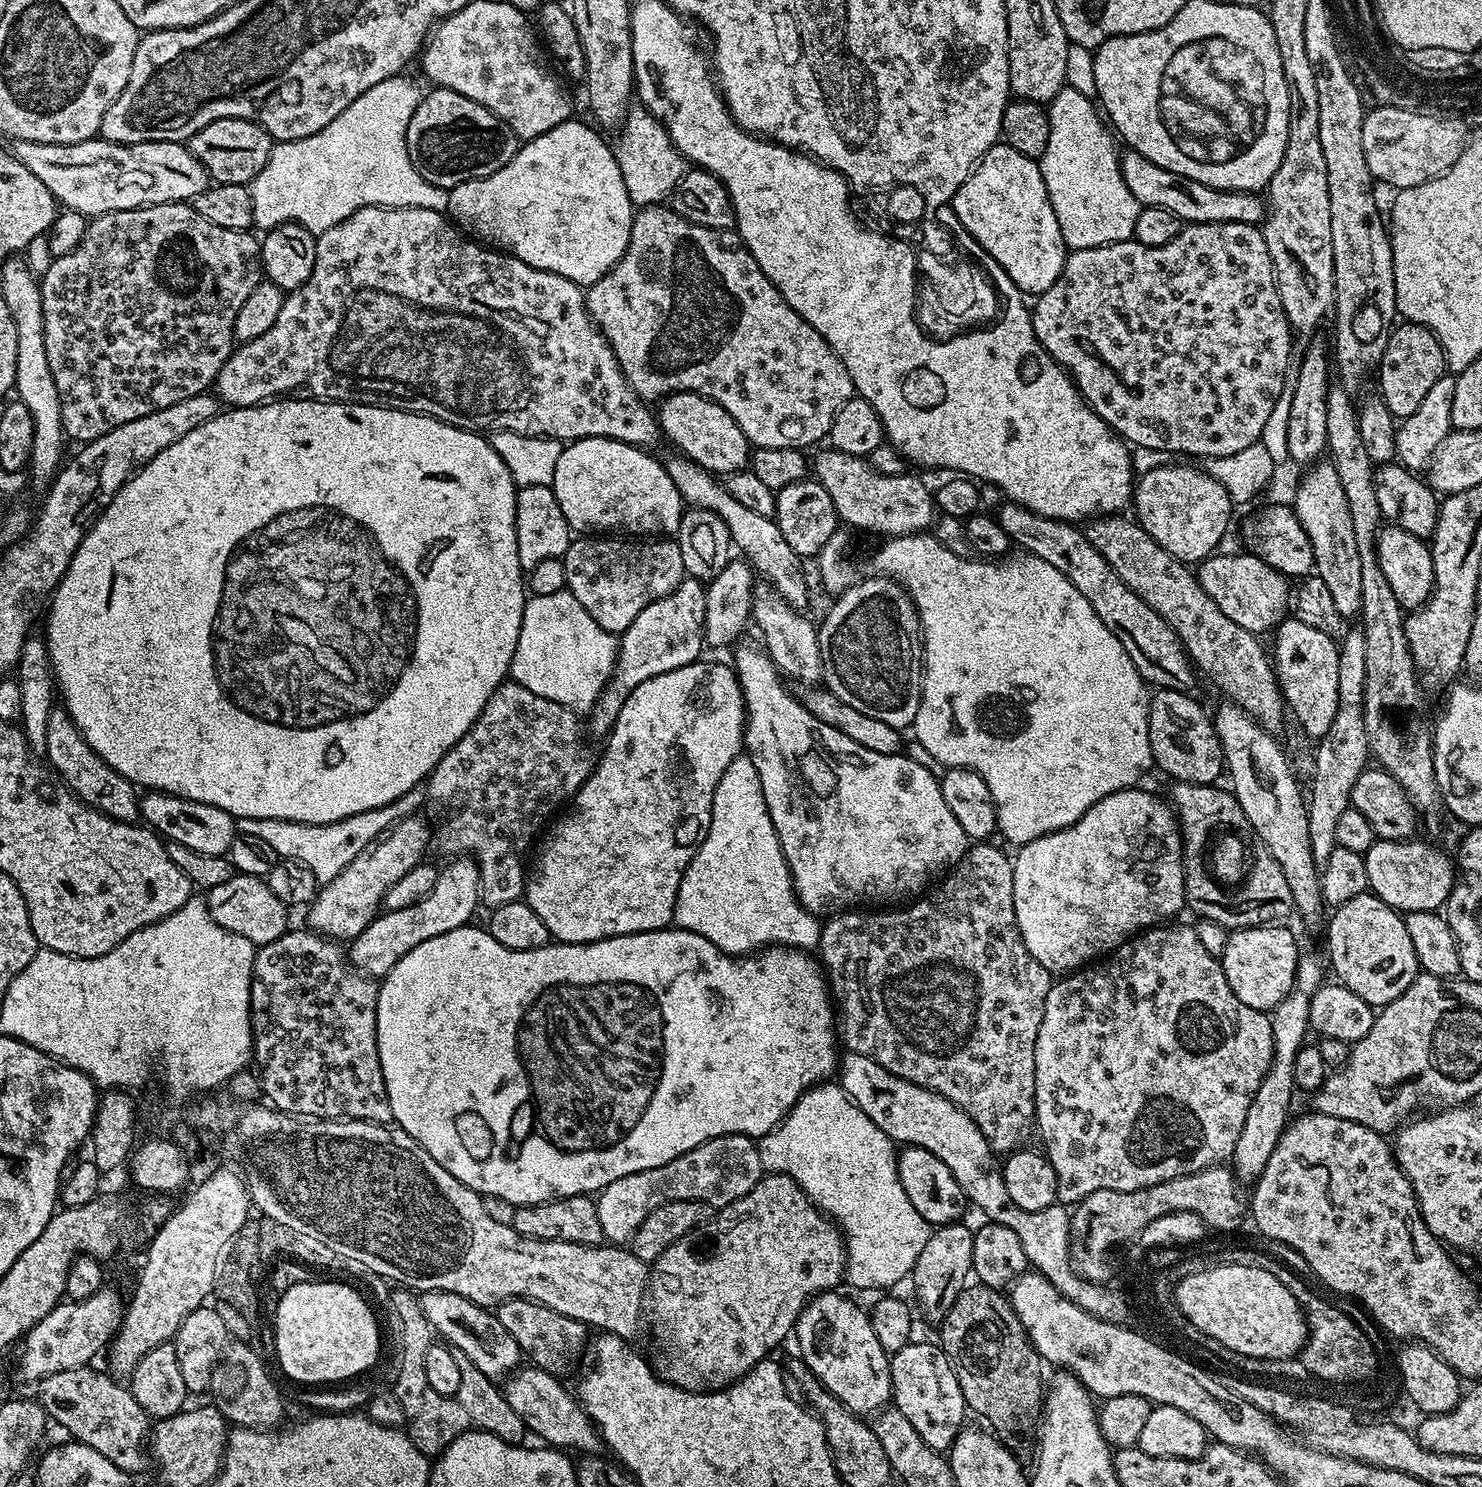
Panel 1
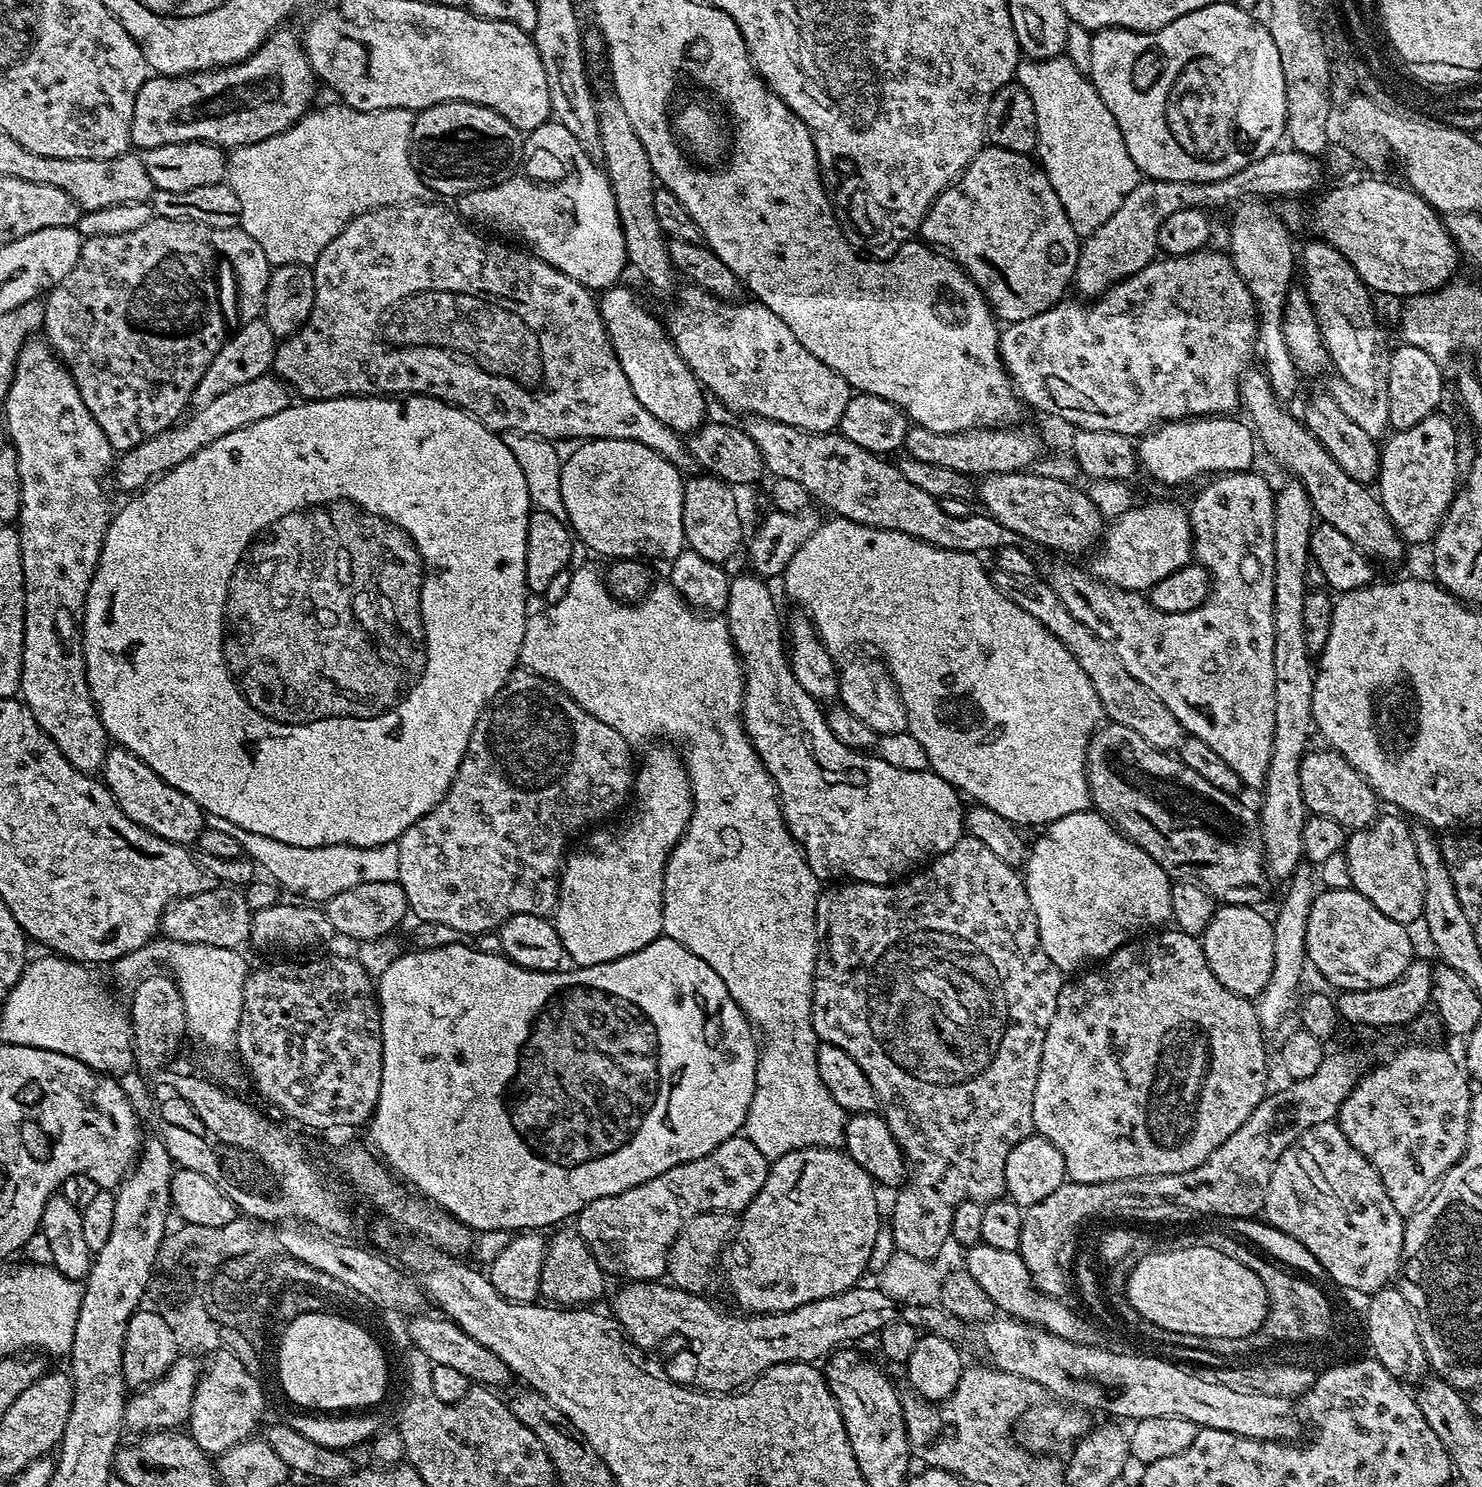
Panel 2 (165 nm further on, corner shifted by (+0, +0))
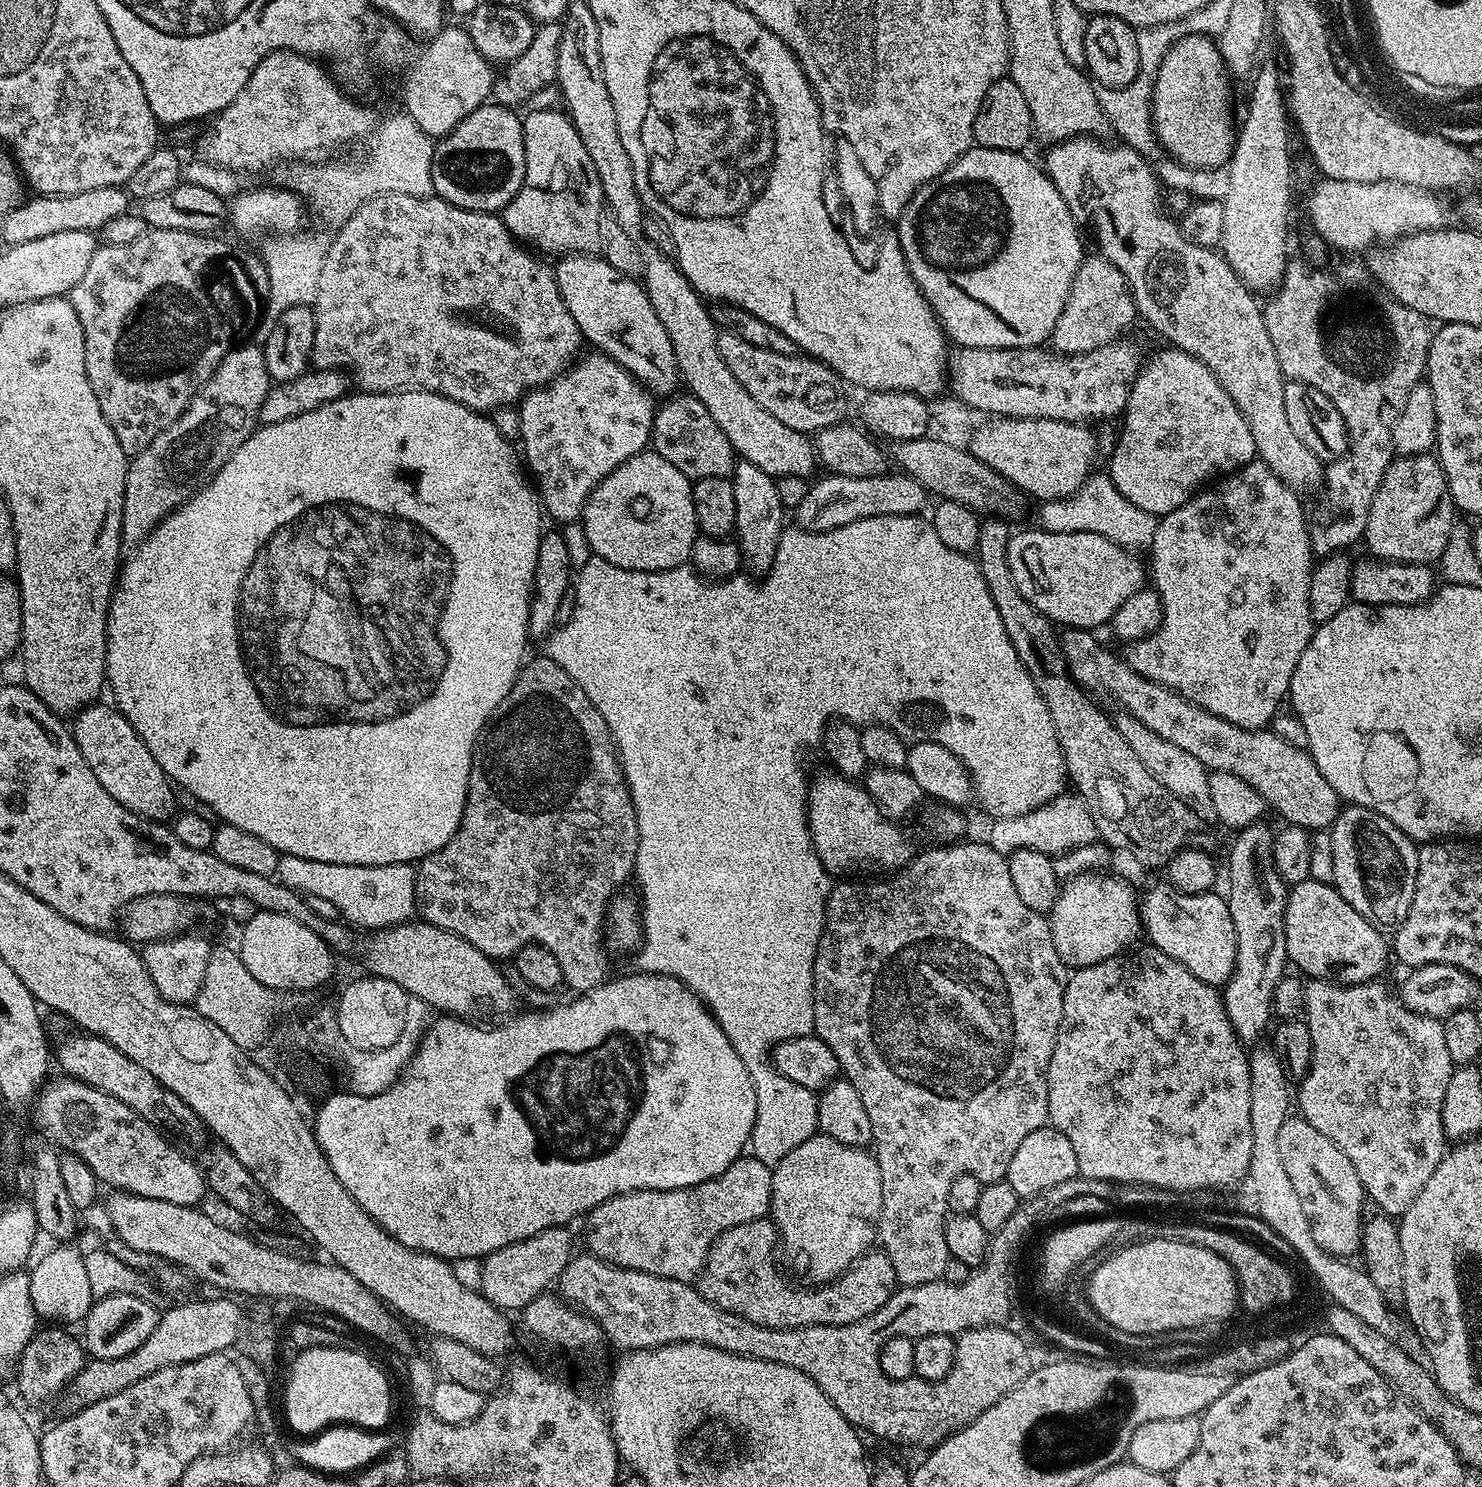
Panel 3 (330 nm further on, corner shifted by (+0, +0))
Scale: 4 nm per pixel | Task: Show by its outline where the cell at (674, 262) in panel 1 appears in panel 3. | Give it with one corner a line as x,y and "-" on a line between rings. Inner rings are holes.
721,331
716,345
722,354
722,362
730,366
730,374
734,374
734,378
746,386
750,398
754,398
762,410
770,410
778,422
786,422
786,426
805,434
815,434
845,419
844,392
840,389
842,381
819,360
802,354
787,356
758,350
758,346
742,342
742,338
733,332

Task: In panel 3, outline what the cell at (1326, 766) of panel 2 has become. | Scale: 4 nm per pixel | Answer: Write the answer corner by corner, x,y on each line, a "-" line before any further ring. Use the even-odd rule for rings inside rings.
1079,628
1067,629
1062,636
1064,657
1068,663
1068,675
1085,692
1095,694
1097,697
1104,696
1109,692
1124,707
1121,709
1127,715
1142,722
1142,726
1146,726
1146,730
1154,730
1154,734
1158,734
1158,738
1166,738
1166,742
1174,742
1174,746
1186,750
1186,754
1194,754
1194,758
1198,758
1198,762
1202,762
1205,768
1212,772
1238,774
1238,778
1242,778
1242,782
1250,782
1250,786
1254,786
1254,790
1258,790
1258,794
1264,796
1265,805
1271,811
1273,808
1284,819
1285,825
1293,824
1309,830
1331,829
1332,823
1342,811
1342,801
1340,795
1334,790
1334,786
1330,786
1330,782
1326,782
1326,778
1322,778
1318,766
1312,760
1311,752
1294,747
1271,730
1239,728
1234,726
1234,722
1226,722
1226,718
1218,718
1218,714
1210,714
1192,700
1187,700
1174,690
1138,674
1127,659
1120,657
1119,660
1110,649
1103,648
1092,636
1095,635
1091,631

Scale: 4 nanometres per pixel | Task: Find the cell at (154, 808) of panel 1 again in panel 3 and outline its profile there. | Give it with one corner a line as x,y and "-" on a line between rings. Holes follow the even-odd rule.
93,702
87,708
81,708
70,724
78,750
82,750
82,758
86,758
86,766
94,770
94,778
102,782
106,794
110,794
114,802
126,806
126,810
153,822
171,821
178,812
177,789
162,766
154,762
154,754
146,750
146,742
142,742
138,730
130,726
130,722
115,706
104,703

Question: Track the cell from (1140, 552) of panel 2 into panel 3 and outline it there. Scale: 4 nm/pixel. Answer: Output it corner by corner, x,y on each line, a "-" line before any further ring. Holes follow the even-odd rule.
1033,526
1029,532
1008,538
1014,586
1022,590
1022,598
1030,606
1065,629
1096,630
1099,624
1107,625
1118,606
1145,587
1146,564
1136,555
1102,534
1089,532
1046,532

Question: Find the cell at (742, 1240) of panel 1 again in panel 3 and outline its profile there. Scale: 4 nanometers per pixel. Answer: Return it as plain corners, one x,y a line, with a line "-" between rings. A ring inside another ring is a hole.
823,1134
811,1136
806,1142
802,1142
786,1158
772,1168
772,1206
770,1218
776,1223
776,1230
779,1239
782,1241
782,1248
790,1255
796,1256
796,1260
802,1267
808,1268
807,1283
812,1286
819,1286
828,1283
829,1280
837,1279
845,1270
853,1264
860,1256
869,1251
877,1243
878,1225
880,1223
880,1211
882,1210
882,1174
878,1170
878,1162
871,1151
864,1148
851,1148
842,1142
834,1142
834,1138

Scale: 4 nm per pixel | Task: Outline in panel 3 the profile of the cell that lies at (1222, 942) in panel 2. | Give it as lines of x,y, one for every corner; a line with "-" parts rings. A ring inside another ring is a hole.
1167,882
1156,884
1148,893
1143,893
1140,900
1140,917
1142,928
1149,936
1151,947
1162,950
1162,954
1170,954
1194,978
1202,978
1202,982
1223,986
1232,978
1232,971
1236,968
1236,935
1234,934
1234,918
1230,918
1227,899
1223,895
1216,896
1215,891
1202,894
1186,894
1182,890
1173,888

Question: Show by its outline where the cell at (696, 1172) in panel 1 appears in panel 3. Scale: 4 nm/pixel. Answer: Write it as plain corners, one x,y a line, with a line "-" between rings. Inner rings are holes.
745,1154
726,1170
722,1170
722,1174
698,1186
661,1192
647,1188
644,1192
623,1192
621,1196
602,1202
587,1213
588,1229
584,1232
584,1240
588,1243
587,1251
608,1264
671,1280
692,1282
704,1269
710,1246
719,1236
734,1226
742,1226
742,1222
765,1219
771,1206
772,1168
757,1160
755,1156

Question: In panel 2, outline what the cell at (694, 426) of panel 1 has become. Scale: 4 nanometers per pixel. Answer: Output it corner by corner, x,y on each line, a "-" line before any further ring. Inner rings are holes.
613,286
605,288
599,293
598,305
600,307
600,317
606,326
606,334
614,346
614,354
618,358
618,366
626,373
626,378
630,378
630,390
634,390
634,398
658,418
666,426
670,426
674,431
681,434
691,434
705,423
708,412
709,401
706,399
705,389
701,388
698,378
686,366
686,362
678,354
678,350
672,345
668,338
668,329
663,323
660,324
636,301
636,296
628,288

